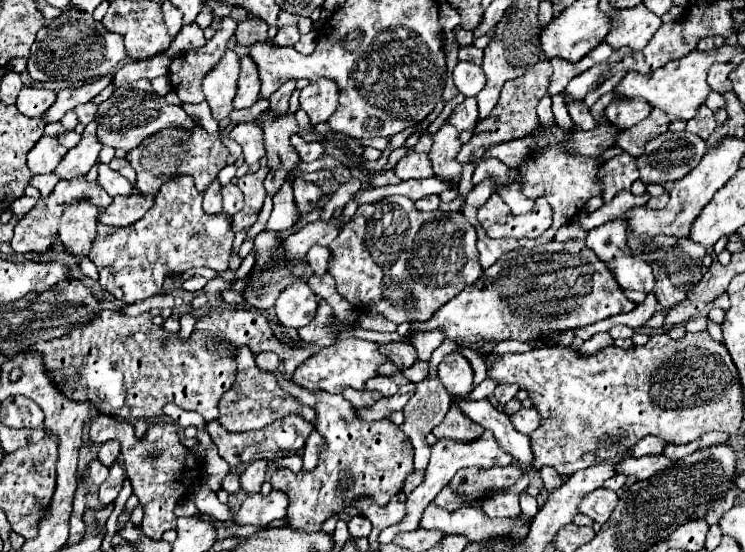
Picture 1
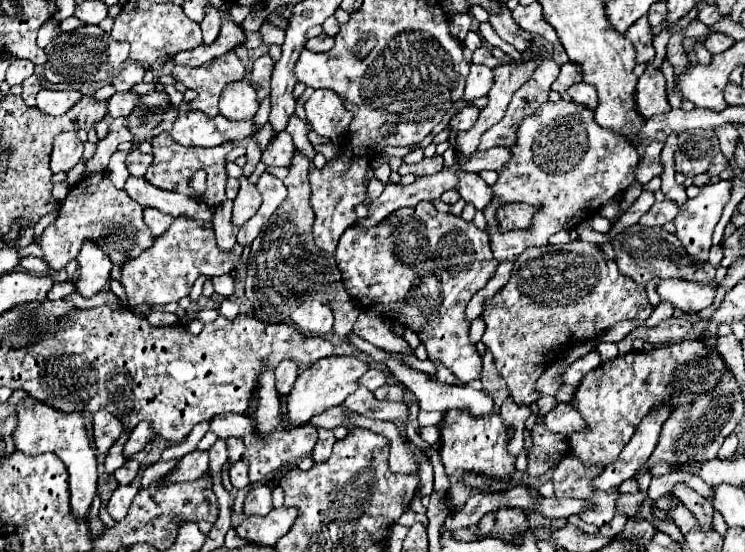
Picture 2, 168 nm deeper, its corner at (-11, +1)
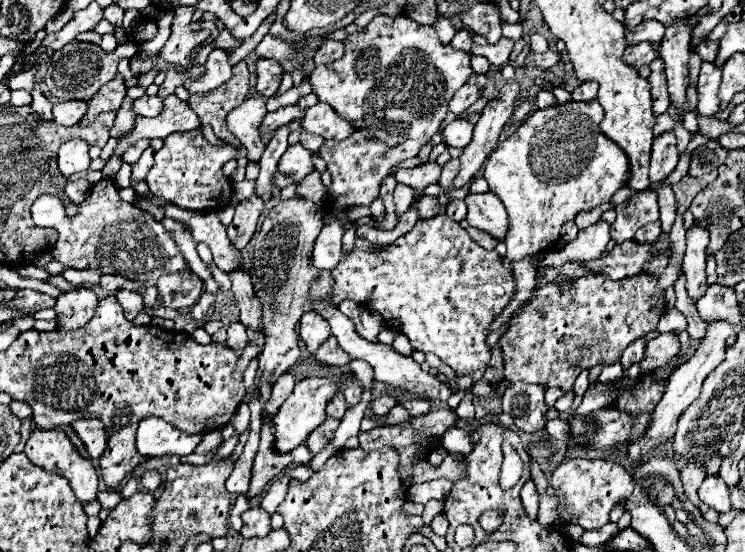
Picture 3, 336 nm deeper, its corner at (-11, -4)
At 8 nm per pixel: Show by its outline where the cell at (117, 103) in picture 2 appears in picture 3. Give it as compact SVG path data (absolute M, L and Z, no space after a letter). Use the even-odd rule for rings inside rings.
M143 95L139 99L133 101L133 113L137 115L143 115L143 117L155 117L159 111L161 111L163 103L161 103L161 97L149 97L149 95Z

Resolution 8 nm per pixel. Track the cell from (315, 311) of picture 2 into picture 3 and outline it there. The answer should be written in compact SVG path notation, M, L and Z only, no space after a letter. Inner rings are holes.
M309 311L299 321L299 335L307 343L307 349L311 351L311 349L317 349L331 335L331 329L319 313Z

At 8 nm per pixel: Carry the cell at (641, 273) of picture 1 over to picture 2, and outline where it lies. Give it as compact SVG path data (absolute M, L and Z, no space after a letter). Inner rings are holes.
M667 278L657 286L663 300L671 302L677 310L705 310L715 300L717 284L699 284L681 278Z

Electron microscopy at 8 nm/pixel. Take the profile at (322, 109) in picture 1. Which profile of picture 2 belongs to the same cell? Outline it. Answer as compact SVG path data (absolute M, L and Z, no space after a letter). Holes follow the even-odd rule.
M315 90L305 102L305 110L311 128L331 142L339 142L353 120L353 114L343 108L341 98L333 90Z

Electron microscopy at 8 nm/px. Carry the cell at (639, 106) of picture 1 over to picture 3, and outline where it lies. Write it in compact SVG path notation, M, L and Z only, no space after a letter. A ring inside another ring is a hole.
M657 57L655 61L651 61L649 67L651 67L649 83L651 83L653 115L661 115L669 107L669 93L667 93L667 79L665 79L665 73L663 73L663 59Z

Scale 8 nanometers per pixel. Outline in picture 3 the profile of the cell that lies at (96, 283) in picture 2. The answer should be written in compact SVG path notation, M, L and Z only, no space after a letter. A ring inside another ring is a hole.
M77 287L73 291L63 292L57 297L55 311L59 319L59 329L79 329L95 313L97 295L91 287Z

